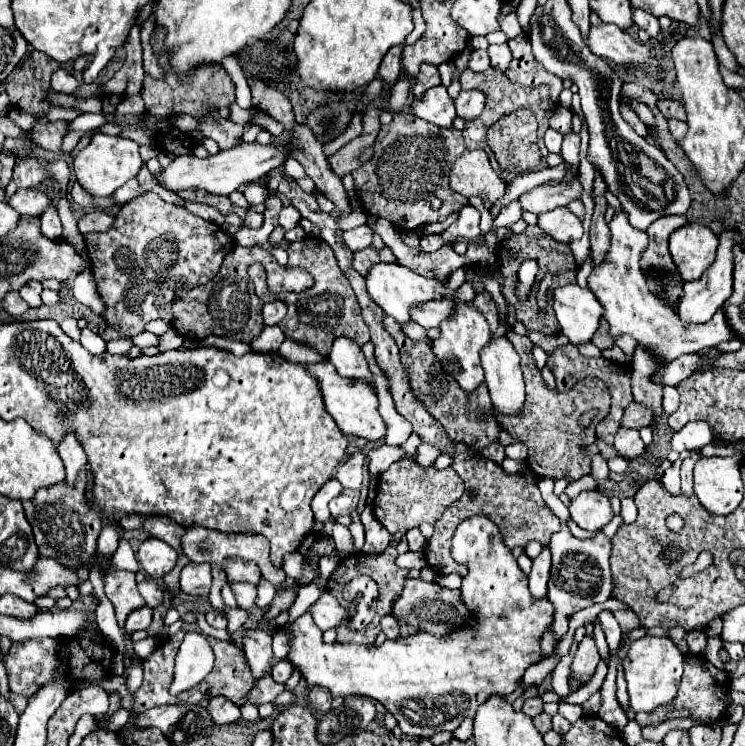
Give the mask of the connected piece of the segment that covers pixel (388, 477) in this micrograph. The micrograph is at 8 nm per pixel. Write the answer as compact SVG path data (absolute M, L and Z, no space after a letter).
M401 459L401 461L403 463L397 461L379 475L379 491L377 499L373 501L375 517L389 533L397 533L401 529L409 531L413 527L419 527L421 523L433 525L443 515L447 505L459 499L465 491L463 479L451 467L437 471L433 467L421 469L411 459Z

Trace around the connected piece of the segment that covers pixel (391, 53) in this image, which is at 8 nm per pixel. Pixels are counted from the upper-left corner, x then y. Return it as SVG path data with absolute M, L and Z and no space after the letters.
M395 45L387 51L383 63L381 63L381 69L379 69L379 75L385 79L385 83L393 85L399 77L399 71L401 71L401 53L403 53L403 47L405 45Z

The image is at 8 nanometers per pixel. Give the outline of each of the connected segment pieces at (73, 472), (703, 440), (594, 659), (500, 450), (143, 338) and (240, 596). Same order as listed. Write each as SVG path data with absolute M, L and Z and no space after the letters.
M69 435L67 439L63 439L61 447L59 447L59 455L65 463L65 471L67 471L67 479L69 483L75 483L79 471L83 467L87 467L87 457L85 457L85 451L81 447L81 443L75 439L75 435Z
M691 421L687 423L683 429L679 429L673 439L671 439L671 447L675 451L695 451L701 449L703 445L713 441L713 429L707 421Z
M585 637L581 643L579 643L579 649L577 649L577 655L571 663L571 691L577 691L579 687L587 685L595 671L597 671L597 665L601 661L601 655L595 647L595 641Z
M495 441L495 443L487 445L487 447L481 451L481 455L487 457L487 459L493 459L495 463L503 463L503 459L505 459L505 445L501 445L499 441Z
M141 333L137 335L135 339L131 339L133 345L139 345L139 347L151 347L151 345L159 345L159 336L153 335L153 333Z
M233 583L231 585L233 593L235 593L235 599L239 603L239 607L253 607L255 605L255 599L257 599L257 589L255 585L251 583Z

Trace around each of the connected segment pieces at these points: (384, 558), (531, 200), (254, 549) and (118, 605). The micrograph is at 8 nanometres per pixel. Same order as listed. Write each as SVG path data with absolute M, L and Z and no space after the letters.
M355 553L351 557L341 559L339 567L329 577L327 591L331 591L337 597L355 575L369 575L379 585L379 615L387 615L391 613L395 599L403 591L407 573L409 573L407 569L395 565L395 557L389 553L379 555Z
M575 177L571 183L561 181L559 185L539 185L531 189L529 193L521 195L521 207L525 211L531 211L535 215L541 215L545 211L551 211L561 205L569 205L575 199L583 197L583 185L579 177Z
M189 527L187 533L183 535L183 551L187 553L187 557L193 563L215 563L219 569L223 569L227 559L233 557L241 557L245 561L253 561L257 563L257 567L261 569L261 577L271 581L277 589L285 587L285 571L281 567L275 567L269 561L269 543L267 539L259 537L259 535L243 535L243 533L223 533L223 531L215 531L215 529L205 529L205 527Z
M117 571L111 575L105 575L105 595L115 607L115 617L117 617L121 631L127 635L125 621L127 621L129 613L133 613L135 609L141 609L145 605L145 599L137 591L135 573Z

